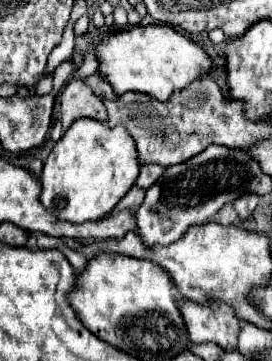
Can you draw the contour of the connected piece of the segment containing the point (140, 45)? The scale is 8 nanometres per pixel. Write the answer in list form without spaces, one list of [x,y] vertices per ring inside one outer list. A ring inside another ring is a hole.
[[[136,25],[130,31],[110,35],[96,45],[96,51],[100,59],[98,71],[106,75],[118,95],[140,91],[166,101],[174,91],[190,87],[194,79],[202,79],[202,75],[212,73],[212,57],[188,35],[178,33],[168,25]]]

